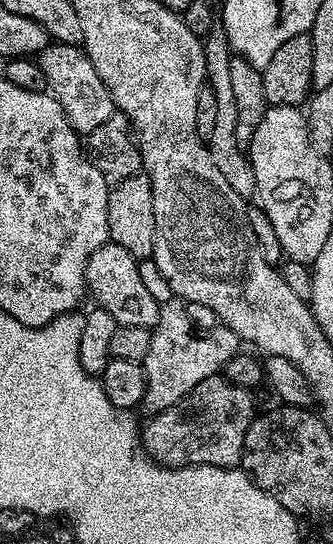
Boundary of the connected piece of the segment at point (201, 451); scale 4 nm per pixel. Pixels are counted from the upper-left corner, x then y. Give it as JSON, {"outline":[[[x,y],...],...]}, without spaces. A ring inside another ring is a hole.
{"outline":[[[222,373],[214,374],[209,380],[201,380],[201,384],[197,384],[197,388],[193,388],[193,392],[189,392],[189,396],[185,396],[181,400],[177,400],[177,404],[173,404],[173,408],[165,408],[165,412],[148,417],[145,425],[141,430],[141,445],[147,452],[147,457],[152,458],[155,462],[160,462],[162,466],[225,466],[235,468],[240,465],[241,451],[243,449],[243,441],[245,440],[245,432],[249,428],[249,424],[257,416],[255,410],[254,393],[245,387],[239,387],[235,383],[231,383]]]}

